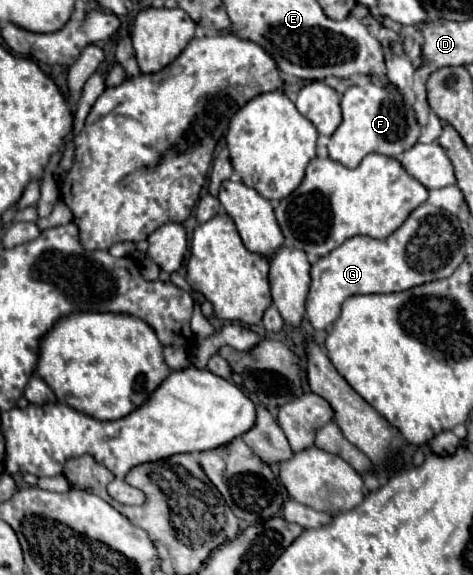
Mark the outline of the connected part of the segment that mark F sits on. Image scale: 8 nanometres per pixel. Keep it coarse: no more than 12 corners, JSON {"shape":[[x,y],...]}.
{"shape":[[380,85],[342,95],[330,159],[400,159],[420,137],[404,95]]}

